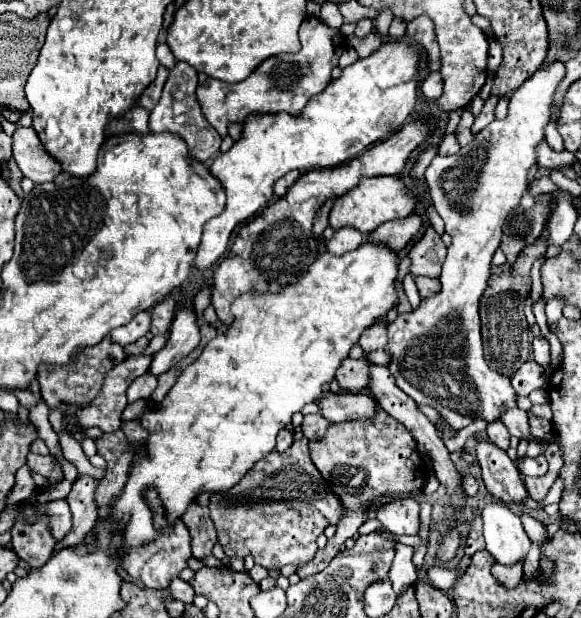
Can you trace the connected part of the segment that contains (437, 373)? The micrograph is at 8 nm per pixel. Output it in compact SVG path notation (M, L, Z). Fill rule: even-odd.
M553 62L547 68L539 68L531 78L527 78L509 98L509 114L503 120L493 120L475 138L463 146L455 156L435 156L427 168L425 180L429 180L429 192L435 210L445 222L445 232L451 236L453 244L447 250L447 258L441 272L441 294L421 300L419 308L409 314L399 314L389 324L389 344L387 352L391 356L389 372L395 376L397 386L411 396L417 404L431 404L453 428L465 428L473 420L485 420L487 424L499 420L507 408L517 406L517 394L507 376L491 372L481 346L479 332L479 298L487 288L491 276L491 258L499 248L503 236L503 224L507 214L519 206L521 194L525 190L527 170L537 164L535 146L545 138L545 126L551 120L553 92L565 76L565 66Z

